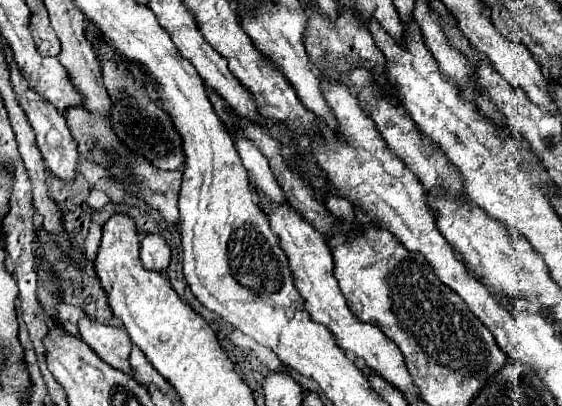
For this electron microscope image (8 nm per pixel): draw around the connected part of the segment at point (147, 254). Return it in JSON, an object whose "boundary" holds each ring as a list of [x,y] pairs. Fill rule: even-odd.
{"boundary":[[[146,234],[140,242],[140,260],[146,270],[162,272],[170,264],[170,246],[158,234]]]}

